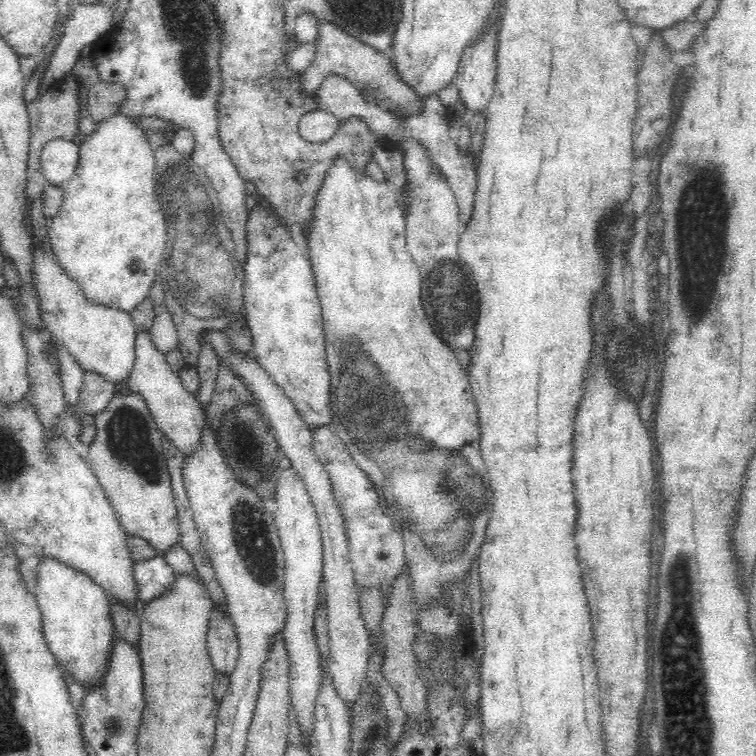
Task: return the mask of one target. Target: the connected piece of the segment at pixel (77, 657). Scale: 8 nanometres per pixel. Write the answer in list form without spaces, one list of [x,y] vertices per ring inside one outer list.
[[[43,557],[37,568],[35,598],[44,618],[44,636],[52,655],[86,690],[103,686],[115,651],[116,630],[111,600],[104,589],[82,572]]]

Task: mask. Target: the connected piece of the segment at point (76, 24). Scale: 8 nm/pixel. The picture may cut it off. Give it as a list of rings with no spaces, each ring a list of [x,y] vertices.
[[[101,2],[91,5],[78,4],[73,8],[73,13],[65,24],[62,38],[59,40],[53,55],[49,58],[39,94],[44,94],[56,80],[62,78],[64,72],[73,68],[75,62],[78,62],[80,58],[80,50],[85,46],[93,46],[102,37],[106,36],[112,26],[113,11],[114,8],[104,7]]]

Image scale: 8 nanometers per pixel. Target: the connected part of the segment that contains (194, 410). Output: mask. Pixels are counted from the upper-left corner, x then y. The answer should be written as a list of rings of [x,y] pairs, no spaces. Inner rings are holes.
[[[137,331],[135,363],[128,375],[127,384],[131,392],[144,396],[158,428],[171,441],[184,458],[195,455],[203,447],[203,428],[208,426],[206,409],[196,394],[184,389],[179,373],[172,371],[161,353],[150,341],[149,331]]]

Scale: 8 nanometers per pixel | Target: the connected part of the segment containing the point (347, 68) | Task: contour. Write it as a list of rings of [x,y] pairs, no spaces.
[[[319,19],[319,31],[315,40],[316,58],[310,66],[303,70],[303,88],[308,91],[318,89],[325,77],[333,72],[347,78],[362,94],[375,100],[384,111],[408,117],[412,110],[424,112],[424,96],[420,96],[406,80],[400,76],[399,69],[391,61],[391,55],[380,53],[374,47],[368,46],[348,33],[340,30],[334,23],[326,23]]]

